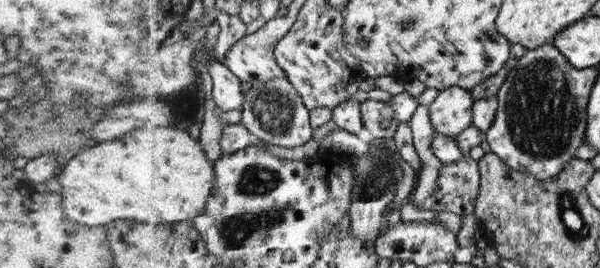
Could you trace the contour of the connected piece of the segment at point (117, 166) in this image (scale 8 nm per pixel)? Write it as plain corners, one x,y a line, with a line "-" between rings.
172,125
168,127
133,127
122,139
109,140
96,147
85,147
72,157
58,175
62,186
62,210
66,219
80,225
107,226
118,219
136,219
149,224
175,224
196,219
206,212
217,184
216,163
210,161
200,141
189,131

